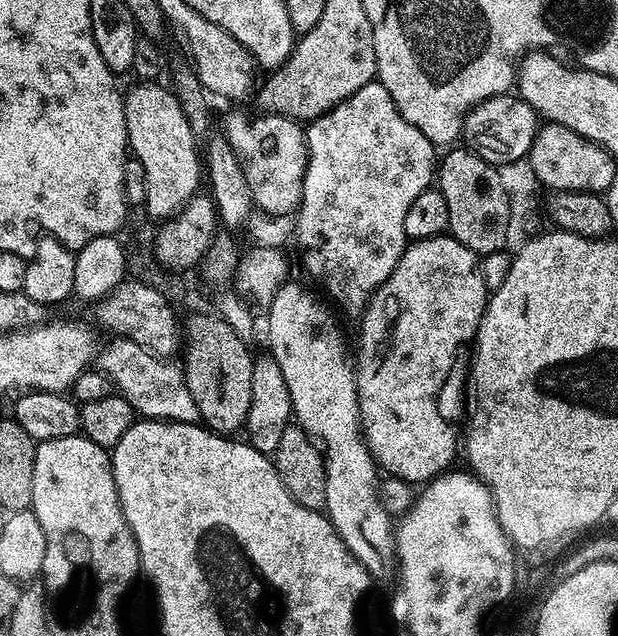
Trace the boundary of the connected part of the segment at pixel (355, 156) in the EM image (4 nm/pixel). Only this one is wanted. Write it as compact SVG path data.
M379 79L368 82L367 85L357 90L350 100L340 102L330 113L310 122L306 126L305 136L307 139L307 170L303 180L303 202L297 210L296 229L293 237L295 241L299 240L299 245L303 248L303 265L307 268L308 275L316 277L327 288L326 296L336 306L339 304L345 312L359 315L367 308L371 294L378 289L381 283L385 283L385 279L389 279L393 267L397 267L404 249L409 244L409 239L405 235L405 215L409 212L413 199L417 199L417 195L421 195L421 191L432 188L433 178L437 173L437 149L429 139L425 139L425 135L421 135L421 131L417 131L417 127L413 127L411 121L406 121L400 115L389 91L385 91L383 81Z

